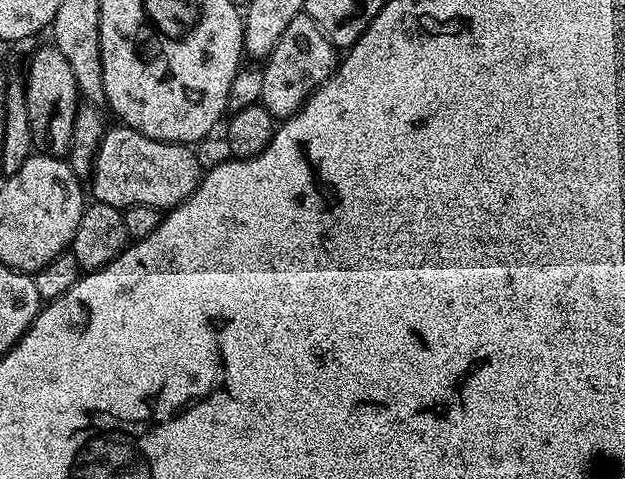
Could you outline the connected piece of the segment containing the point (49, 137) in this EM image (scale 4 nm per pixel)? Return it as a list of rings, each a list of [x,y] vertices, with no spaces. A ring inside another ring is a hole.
[[[52,43],[42,45],[30,57],[30,70],[25,70],[28,119],[32,123],[34,148],[47,157],[62,157],[70,148],[72,123],[80,104],[76,75],[68,67],[68,59],[60,55]]]

